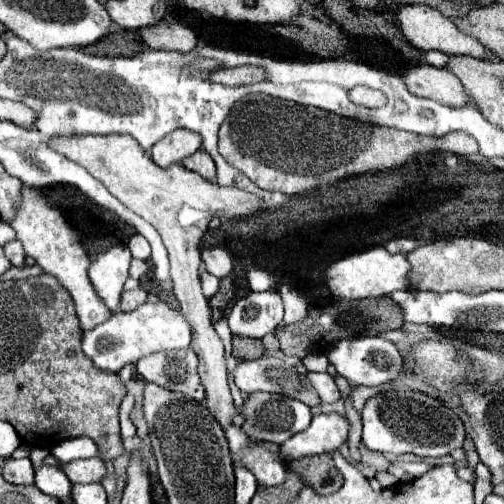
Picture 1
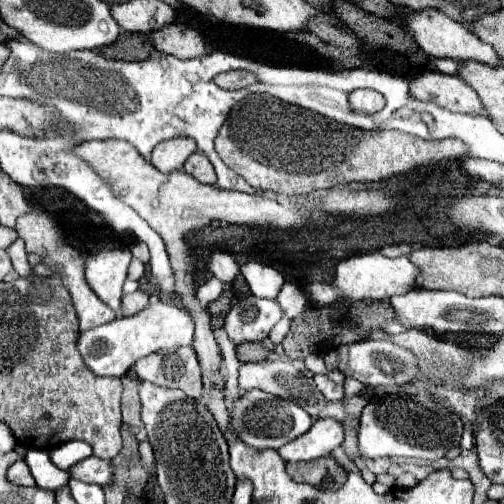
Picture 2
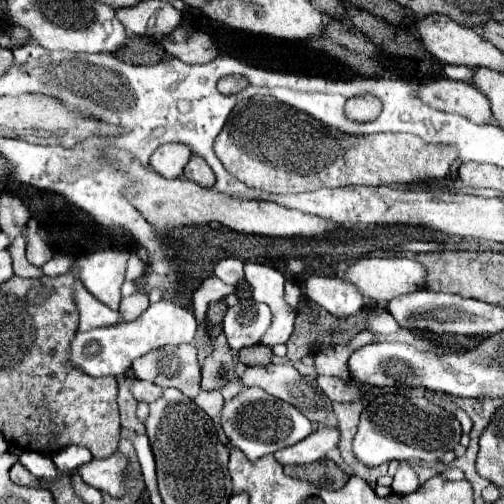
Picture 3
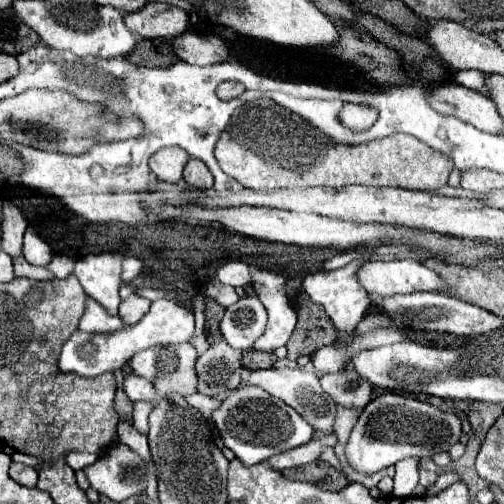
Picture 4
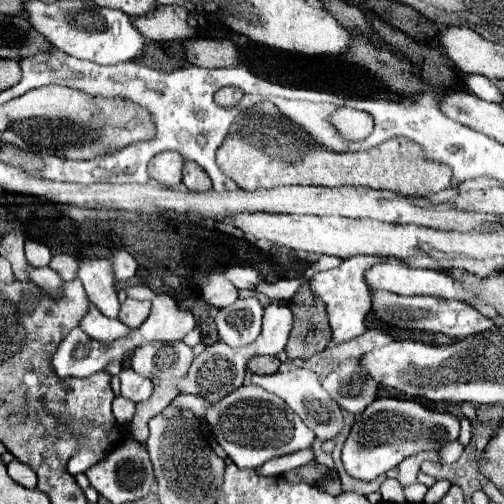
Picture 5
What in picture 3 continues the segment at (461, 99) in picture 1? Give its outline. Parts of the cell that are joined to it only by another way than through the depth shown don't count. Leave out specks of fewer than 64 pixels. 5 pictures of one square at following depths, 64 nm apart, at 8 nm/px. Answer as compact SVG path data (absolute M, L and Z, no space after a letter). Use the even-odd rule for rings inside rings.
M430 78L418 86L418 96L436 110L466 116L476 124L492 122L488 100L472 84L450 78Z

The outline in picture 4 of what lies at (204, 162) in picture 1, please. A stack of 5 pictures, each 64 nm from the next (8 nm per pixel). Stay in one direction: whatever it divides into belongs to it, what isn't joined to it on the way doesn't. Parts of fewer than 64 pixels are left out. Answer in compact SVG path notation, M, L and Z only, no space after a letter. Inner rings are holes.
M190 158L188 164L184 166L184 182L200 190L212 190L214 178L202 160Z

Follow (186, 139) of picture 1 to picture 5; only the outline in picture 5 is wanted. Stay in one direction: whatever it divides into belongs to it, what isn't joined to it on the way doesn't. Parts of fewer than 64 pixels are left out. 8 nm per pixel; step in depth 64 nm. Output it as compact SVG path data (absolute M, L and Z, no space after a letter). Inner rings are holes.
M160 152L150 160L148 174L168 188L178 188L182 184L182 166L184 158L178 152Z

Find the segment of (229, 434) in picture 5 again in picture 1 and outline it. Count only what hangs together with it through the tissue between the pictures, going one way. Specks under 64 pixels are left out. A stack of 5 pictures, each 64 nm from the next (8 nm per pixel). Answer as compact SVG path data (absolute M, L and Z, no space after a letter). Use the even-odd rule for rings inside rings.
M268 392L250 394L250 398L242 406L242 414L246 416L246 422L242 424L242 428L254 442L268 440L268 442L276 442L276 444L282 444L296 432L308 428L310 418L312 418L310 408L306 404L302 404L300 400L286 398L280 394L268 394Z

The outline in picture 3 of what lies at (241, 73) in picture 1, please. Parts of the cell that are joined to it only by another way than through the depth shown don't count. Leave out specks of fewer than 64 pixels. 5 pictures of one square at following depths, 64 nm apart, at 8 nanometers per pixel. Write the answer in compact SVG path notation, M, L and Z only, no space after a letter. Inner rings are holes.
M224 76L218 80L218 90L222 94L236 94L248 86L248 80L244 76Z

